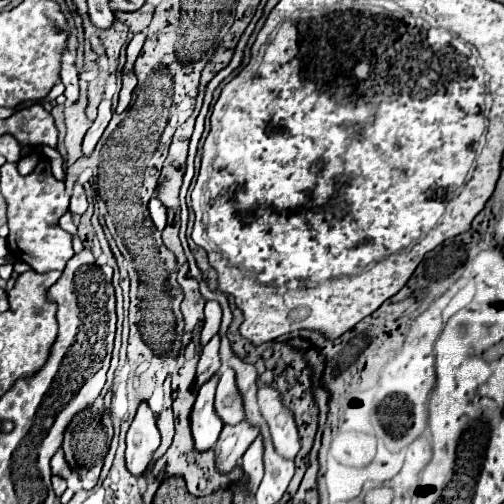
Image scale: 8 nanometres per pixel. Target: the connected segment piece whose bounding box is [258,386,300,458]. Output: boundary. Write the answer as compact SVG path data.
M262 386L258 390L258 402L262 408L262 416L270 426L274 448L278 448L278 454L294 458L300 450L300 436L292 410L282 404L280 392L272 386Z

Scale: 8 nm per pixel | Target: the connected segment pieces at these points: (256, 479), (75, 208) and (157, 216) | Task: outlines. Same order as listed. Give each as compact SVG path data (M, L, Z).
M258 436L250 448L246 450L244 458L242 458L242 468L244 468L244 476L248 482L248 490L250 494L254 494L258 490L258 484L264 476L264 462L262 462L262 454L264 454L264 442L262 436Z
M77 181L74 184L73 194L70 198L69 211L72 212L72 214L78 214L78 216L82 216L82 214L86 212L87 208L88 201L83 185Z
M152 198L148 208L150 208L150 216L152 216L156 228L164 230L164 226L166 226L166 208L164 208L164 204L158 198Z

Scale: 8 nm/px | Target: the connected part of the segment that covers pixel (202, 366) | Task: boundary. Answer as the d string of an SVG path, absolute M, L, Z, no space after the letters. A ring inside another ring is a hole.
M216 334L206 348L200 354L200 362L198 362L198 384L202 384L202 380L206 380L206 376L212 376L214 372L218 372L220 368L220 336Z

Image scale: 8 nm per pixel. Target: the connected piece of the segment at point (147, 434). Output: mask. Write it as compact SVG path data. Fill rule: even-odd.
M146 402L140 404L126 438L126 468L132 476L144 476L154 452L160 446L160 432Z

